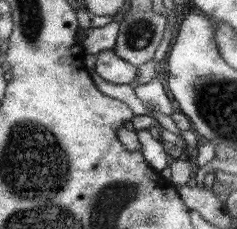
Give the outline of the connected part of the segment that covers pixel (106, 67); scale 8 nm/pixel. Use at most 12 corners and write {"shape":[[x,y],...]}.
{"shape":[[113,50],[99,51],[92,69],[115,86],[127,86],[136,67]]}

